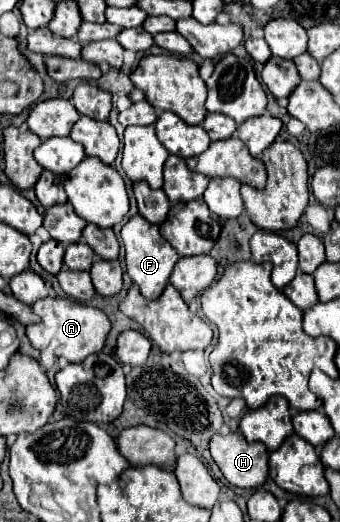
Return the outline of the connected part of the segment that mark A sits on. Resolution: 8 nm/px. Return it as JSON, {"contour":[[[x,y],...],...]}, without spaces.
{"contour":[[[42,298],[32,306],[32,310],[40,316],[38,324],[26,326],[26,336],[32,346],[42,350],[54,344],[54,354],[66,358],[68,362],[82,362],[86,356],[100,352],[110,332],[110,320],[102,310],[74,302],[70,298]]]}

